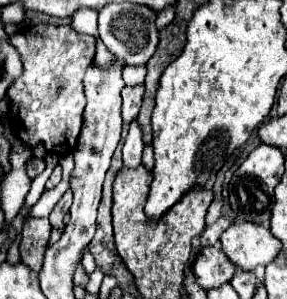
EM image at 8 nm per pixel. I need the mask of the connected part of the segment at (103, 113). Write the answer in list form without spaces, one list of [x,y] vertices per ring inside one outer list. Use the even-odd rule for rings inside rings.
[[[116,61],[110,69],[100,69],[96,65],[90,65],[84,77],[84,93],[88,99],[88,105],[84,109],[84,125],[78,137],[78,145],[74,149],[74,187],[86,187],[86,189],[102,189],[104,175],[110,167],[112,153],[120,141],[120,129],[122,129],[122,117],[120,117],[120,91],[124,89],[122,81],[122,61]]]

